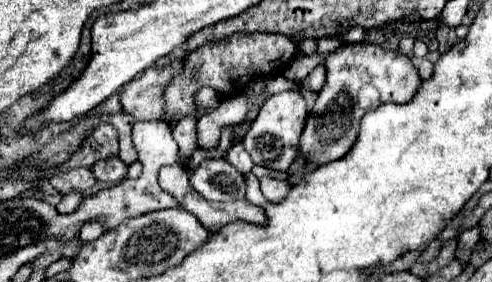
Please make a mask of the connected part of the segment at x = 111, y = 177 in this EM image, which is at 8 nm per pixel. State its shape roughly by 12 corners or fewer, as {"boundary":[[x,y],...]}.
{"boundary":[[118,156],[90,166],[96,180],[116,184],[126,174]]}

